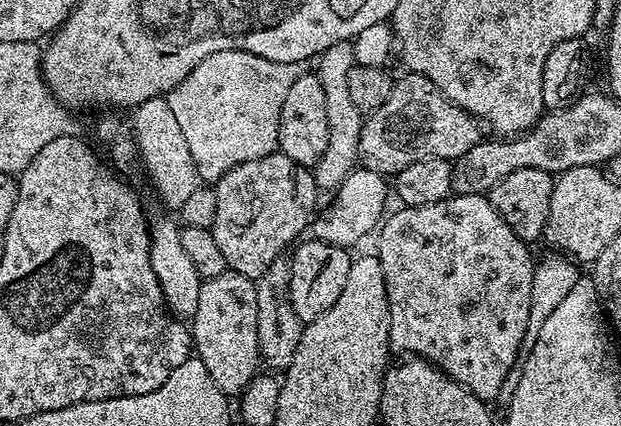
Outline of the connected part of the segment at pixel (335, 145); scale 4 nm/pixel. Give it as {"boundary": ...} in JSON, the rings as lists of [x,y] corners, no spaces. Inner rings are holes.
{"boundary":[[[340,41],[327,51],[323,51],[315,61],[315,72],[319,83],[323,83],[323,95],[327,106],[327,151],[312,166],[313,178],[317,181],[318,190],[336,191],[347,179],[347,175],[359,165],[359,139],[363,131],[363,114],[351,99],[347,75],[355,63],[353,47],[350,42]]]}

